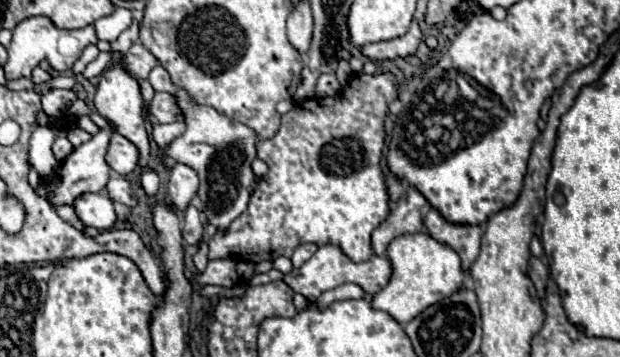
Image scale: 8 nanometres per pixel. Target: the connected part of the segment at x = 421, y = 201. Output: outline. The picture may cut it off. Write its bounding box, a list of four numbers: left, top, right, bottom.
[372,187,426,255]

